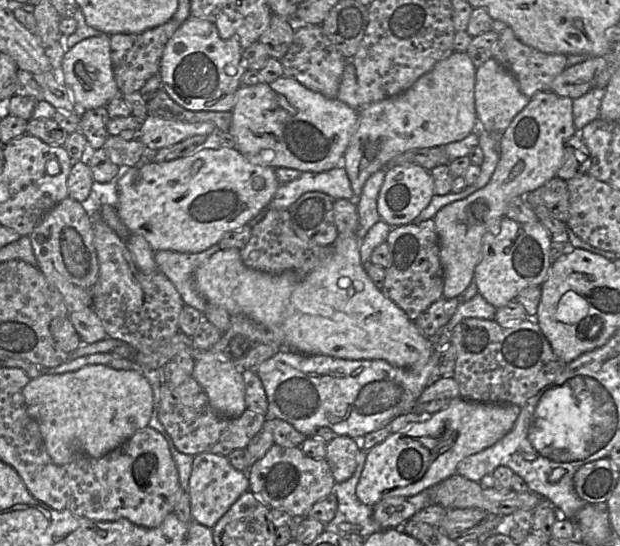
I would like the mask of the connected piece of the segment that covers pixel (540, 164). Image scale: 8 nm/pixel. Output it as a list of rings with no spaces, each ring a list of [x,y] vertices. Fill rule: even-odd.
[[[542,91],[530,98],[526,107],[512,120],[500,137],[500,155],[496,169],[489,183],[469,195],[442,207],[433,220],[439,240],[439,257],[443,269],[443,295],[445,299],[459,297],[469,286],[474,277],[474,270],[482,257],[482,242],[486,233],[498,234],[499,223],[505,215],[509,202],[519,196],[525,196],[557,175],[560,169],[566,141],[577,130],[573,122],[573,99],[560,96],[552,91]]]

